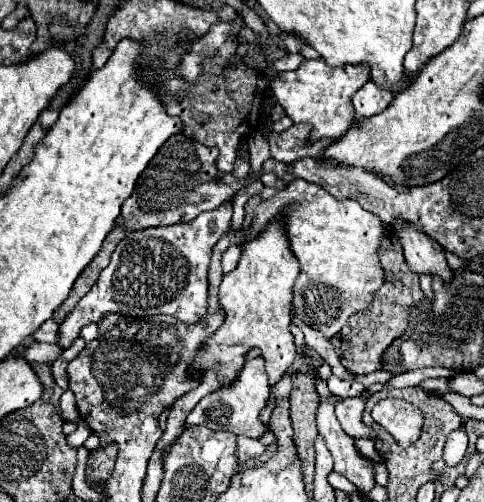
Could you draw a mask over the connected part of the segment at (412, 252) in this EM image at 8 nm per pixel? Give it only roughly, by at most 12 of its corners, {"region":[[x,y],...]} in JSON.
{"region":[[394,222],[414,274],[452,280],[444,250],[418,228]]}

